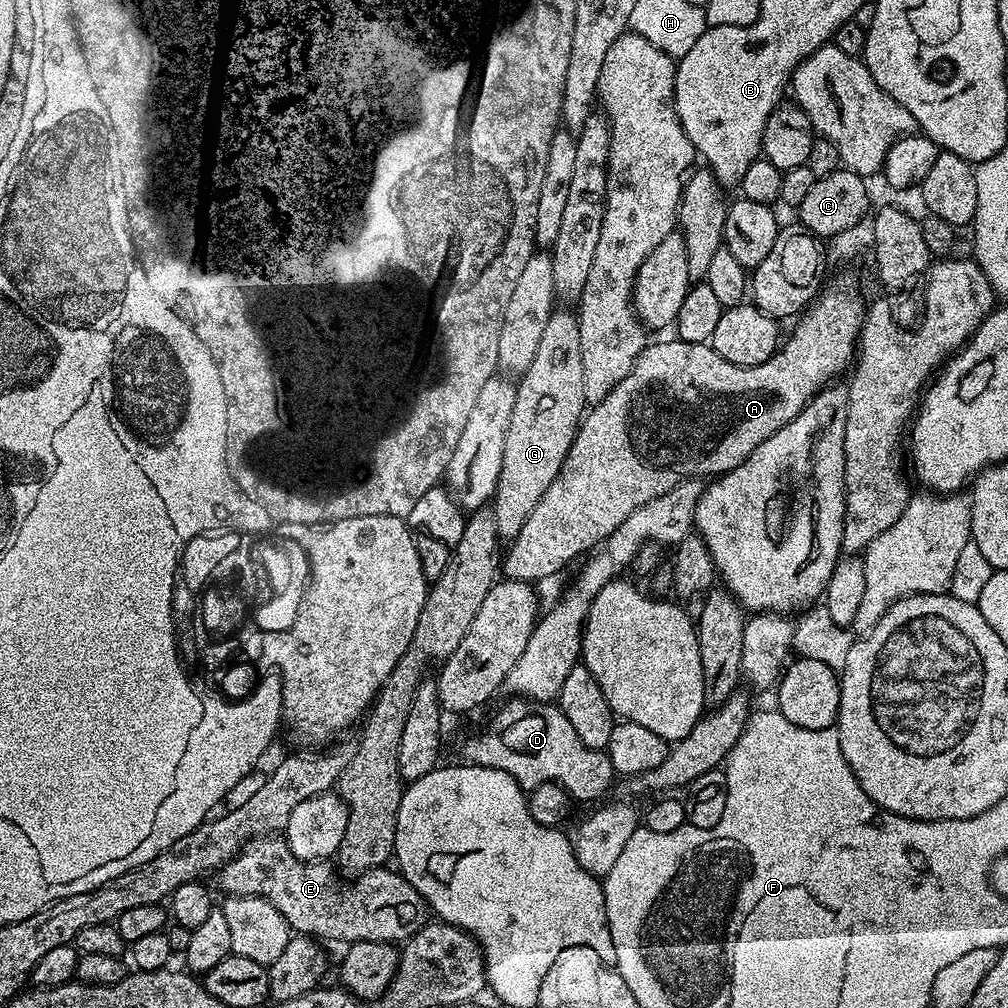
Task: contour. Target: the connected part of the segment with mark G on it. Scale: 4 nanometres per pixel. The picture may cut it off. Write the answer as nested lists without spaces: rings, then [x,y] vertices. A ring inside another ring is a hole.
[[[557,307],[546,322],[546,330],[538,342],[534,362],[516,384],[513,413],[508,419],[506,444],[502,446],[502,472],[490,501],[496,520],[496,532],[510,542],[522,530],[526,518],[534,514],[534,506],[550,490],[550,482],[558,478],[562,462],[570,450],[584,419],[586,401],[582,390],[582,342],[578,342],[575,311]]]

